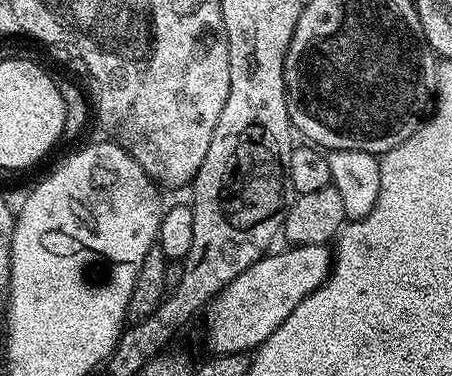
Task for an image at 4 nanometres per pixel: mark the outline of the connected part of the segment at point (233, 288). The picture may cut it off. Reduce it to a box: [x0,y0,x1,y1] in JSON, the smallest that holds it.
[202,244,334,354]

